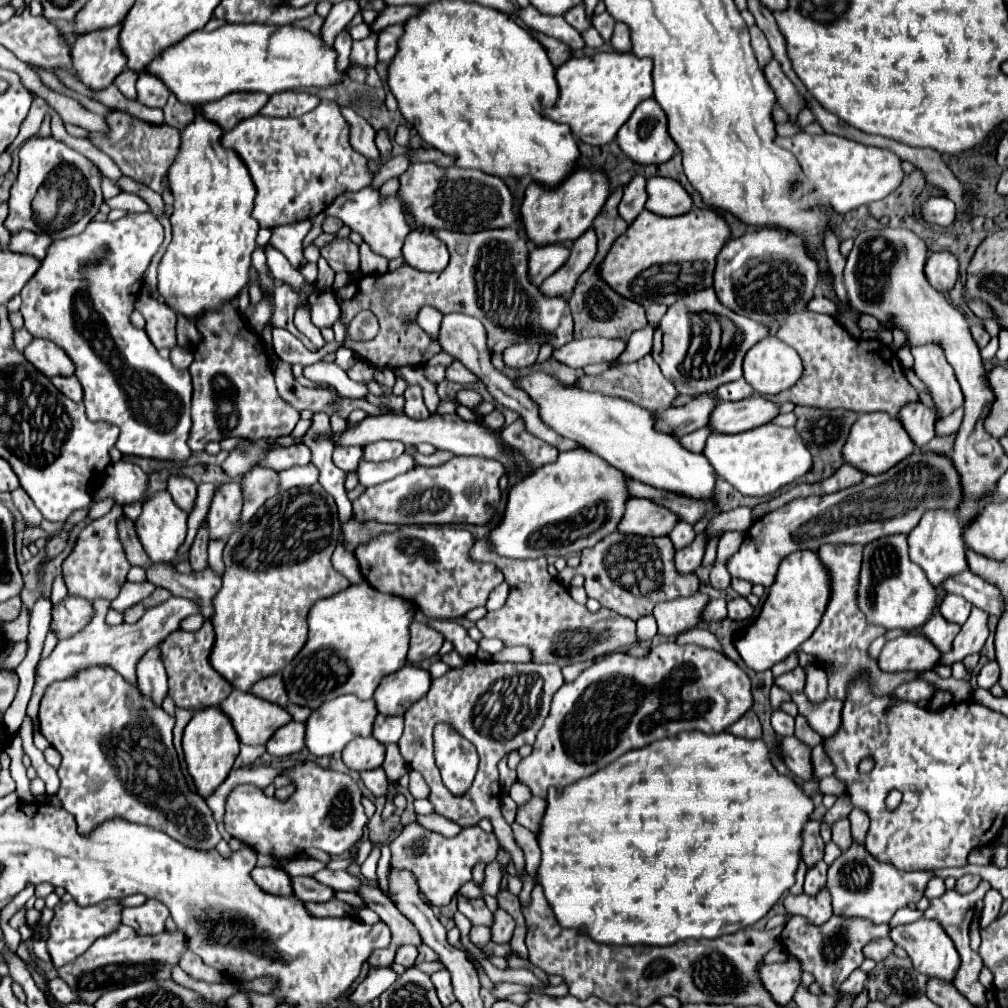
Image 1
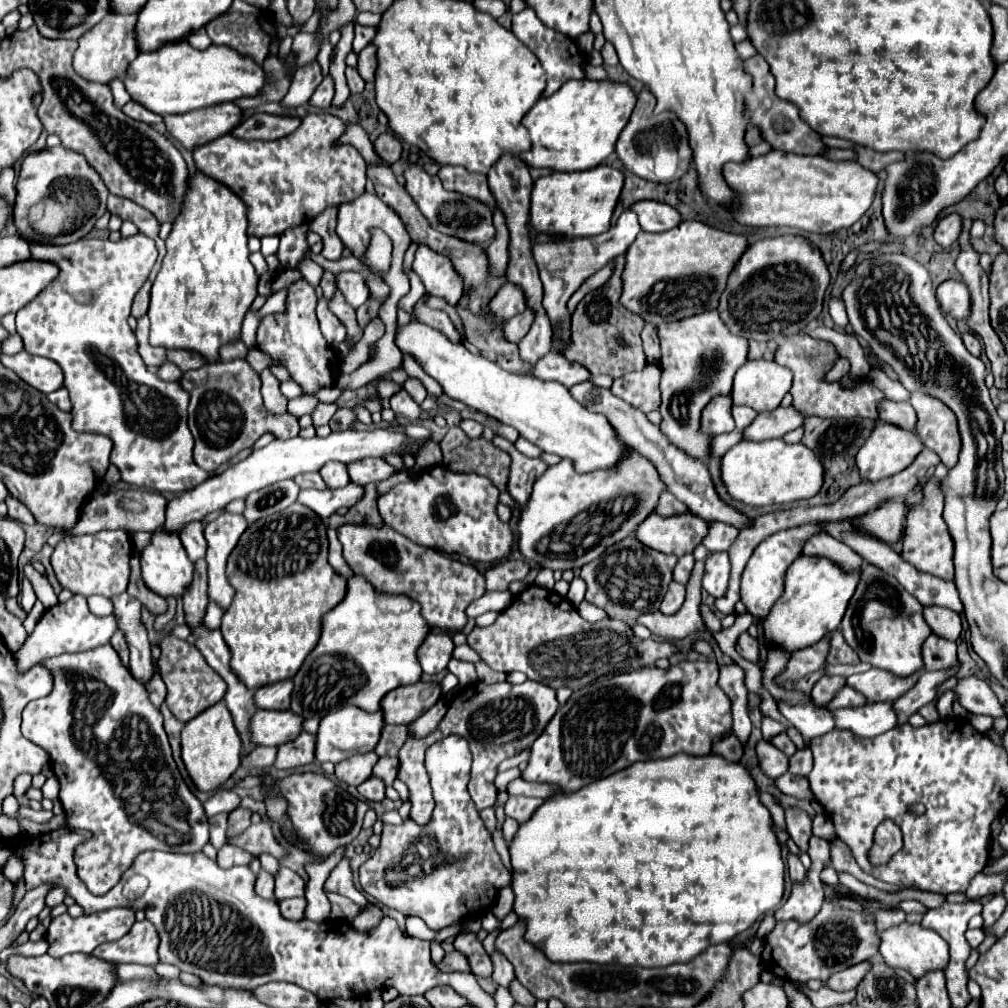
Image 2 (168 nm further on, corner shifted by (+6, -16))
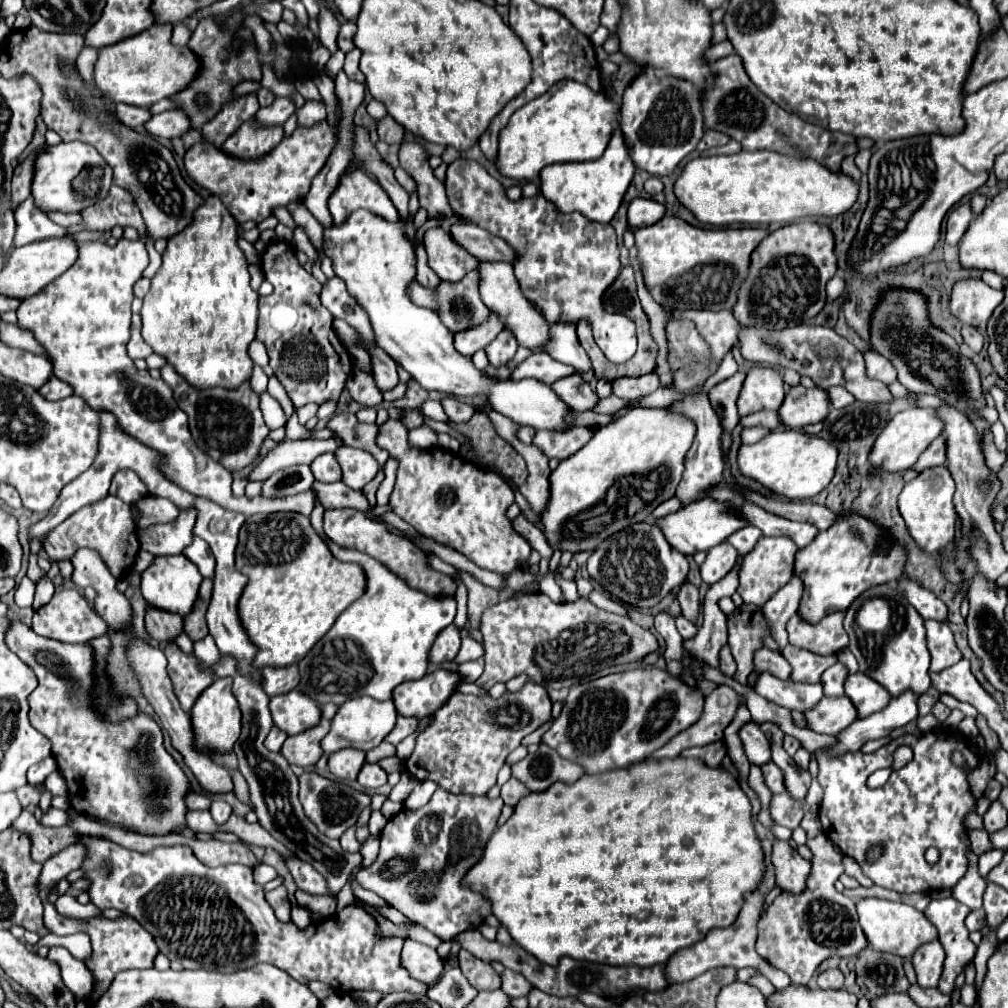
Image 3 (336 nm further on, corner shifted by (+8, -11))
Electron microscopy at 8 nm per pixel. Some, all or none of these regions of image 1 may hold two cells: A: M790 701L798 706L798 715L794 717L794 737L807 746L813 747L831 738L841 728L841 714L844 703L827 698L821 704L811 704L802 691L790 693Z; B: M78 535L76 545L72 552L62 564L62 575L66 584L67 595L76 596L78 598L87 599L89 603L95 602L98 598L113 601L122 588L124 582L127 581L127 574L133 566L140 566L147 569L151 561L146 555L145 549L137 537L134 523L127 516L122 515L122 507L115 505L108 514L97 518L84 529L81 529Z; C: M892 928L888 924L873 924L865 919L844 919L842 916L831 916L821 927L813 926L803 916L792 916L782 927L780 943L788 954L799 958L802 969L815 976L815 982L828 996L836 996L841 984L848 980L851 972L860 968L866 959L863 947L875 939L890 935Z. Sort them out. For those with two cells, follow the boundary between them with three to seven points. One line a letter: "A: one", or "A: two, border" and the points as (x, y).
A: two, border (798, 714), (800, 713), (823, 739)
B: two, border (122, 515), (117, 518), (115, 529), (122, 550), (131, 567)
C: one

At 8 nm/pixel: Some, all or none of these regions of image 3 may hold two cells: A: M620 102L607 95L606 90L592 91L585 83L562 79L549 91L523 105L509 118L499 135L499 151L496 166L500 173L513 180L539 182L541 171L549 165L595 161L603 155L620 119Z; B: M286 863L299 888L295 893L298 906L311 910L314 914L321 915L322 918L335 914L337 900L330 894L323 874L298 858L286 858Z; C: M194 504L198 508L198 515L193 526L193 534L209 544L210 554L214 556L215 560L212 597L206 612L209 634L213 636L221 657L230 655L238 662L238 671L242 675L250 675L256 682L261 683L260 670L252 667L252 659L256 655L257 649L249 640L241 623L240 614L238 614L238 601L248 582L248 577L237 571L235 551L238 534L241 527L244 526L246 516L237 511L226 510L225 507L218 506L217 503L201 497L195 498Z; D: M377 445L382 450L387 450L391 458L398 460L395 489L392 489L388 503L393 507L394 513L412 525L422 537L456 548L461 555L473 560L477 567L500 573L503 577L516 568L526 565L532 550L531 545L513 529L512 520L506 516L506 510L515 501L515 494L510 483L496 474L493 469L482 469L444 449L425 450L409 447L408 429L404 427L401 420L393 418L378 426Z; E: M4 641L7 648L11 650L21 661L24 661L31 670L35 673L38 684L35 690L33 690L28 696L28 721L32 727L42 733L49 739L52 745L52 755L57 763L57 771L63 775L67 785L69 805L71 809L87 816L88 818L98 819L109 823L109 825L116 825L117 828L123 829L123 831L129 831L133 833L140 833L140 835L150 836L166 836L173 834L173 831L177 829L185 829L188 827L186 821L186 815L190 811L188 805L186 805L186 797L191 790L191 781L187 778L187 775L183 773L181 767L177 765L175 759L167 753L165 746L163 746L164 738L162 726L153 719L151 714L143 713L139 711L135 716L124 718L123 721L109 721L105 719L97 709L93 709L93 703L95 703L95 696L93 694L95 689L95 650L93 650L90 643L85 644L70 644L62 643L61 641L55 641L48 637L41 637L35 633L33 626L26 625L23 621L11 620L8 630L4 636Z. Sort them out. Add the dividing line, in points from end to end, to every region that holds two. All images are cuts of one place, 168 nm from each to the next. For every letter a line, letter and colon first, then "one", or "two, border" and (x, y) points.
A: one
B: two, border (298, 890), (307, 891), (310, 894), (330, 895)
C: one
D: one
E: one

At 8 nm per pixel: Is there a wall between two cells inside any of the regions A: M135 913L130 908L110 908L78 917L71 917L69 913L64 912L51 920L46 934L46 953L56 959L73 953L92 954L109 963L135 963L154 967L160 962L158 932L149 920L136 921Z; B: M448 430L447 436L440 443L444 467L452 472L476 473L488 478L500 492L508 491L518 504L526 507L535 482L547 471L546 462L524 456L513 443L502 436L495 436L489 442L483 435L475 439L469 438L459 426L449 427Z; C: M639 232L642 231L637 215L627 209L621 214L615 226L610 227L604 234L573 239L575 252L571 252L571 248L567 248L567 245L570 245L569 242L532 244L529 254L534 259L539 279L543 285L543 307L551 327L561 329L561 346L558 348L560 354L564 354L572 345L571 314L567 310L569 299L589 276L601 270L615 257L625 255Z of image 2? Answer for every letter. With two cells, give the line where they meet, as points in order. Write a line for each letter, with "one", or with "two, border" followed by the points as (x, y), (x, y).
A: two, border (135, 920), (124, 934), (117, 939), (101, 943), (92, 953)
B: two, border (492, 442), (510, 455), (511, 462), (506, 483), (508, 490)
C: one

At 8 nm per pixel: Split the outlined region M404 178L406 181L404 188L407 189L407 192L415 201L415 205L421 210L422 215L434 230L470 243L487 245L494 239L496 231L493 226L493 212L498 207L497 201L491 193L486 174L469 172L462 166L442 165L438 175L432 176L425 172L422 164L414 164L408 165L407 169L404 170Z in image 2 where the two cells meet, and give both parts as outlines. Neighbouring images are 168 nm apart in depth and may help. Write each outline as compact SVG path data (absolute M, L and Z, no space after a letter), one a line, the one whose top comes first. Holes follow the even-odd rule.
M422 164L408 165L404 170L404 178L406 181L404 188L434 230L470 243L487 245L494 239L496 231L493 226L493 212L490 208L484 207L484 204L478 200L470 199L469 196L446 190L439 176L429 175Z
M442 165L438 176L446 190L478 200L484 204L484 207L490 208L492 212L498 208L486 174L469 172L462 166Z

